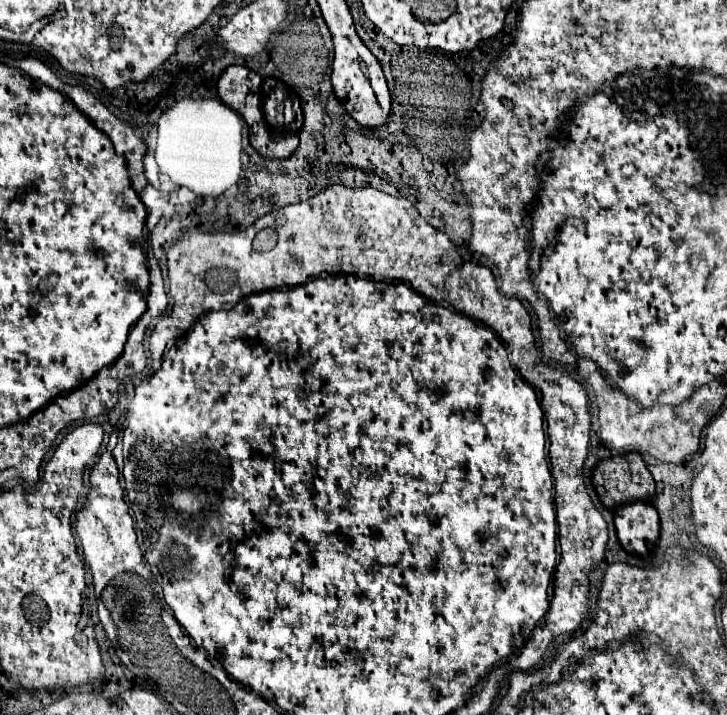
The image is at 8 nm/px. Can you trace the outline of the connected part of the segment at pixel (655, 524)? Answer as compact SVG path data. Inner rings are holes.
M628 503L614 511L618 539L628 553L648 555L660 535L660 521L652 503Z

